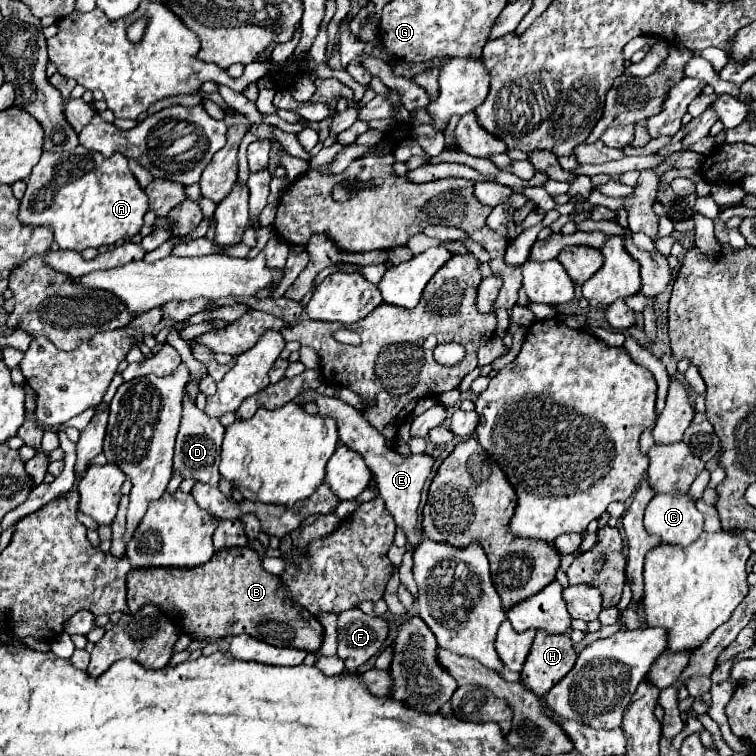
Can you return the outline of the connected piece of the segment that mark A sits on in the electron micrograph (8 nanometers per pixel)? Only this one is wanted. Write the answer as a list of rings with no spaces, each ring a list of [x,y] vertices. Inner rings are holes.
[[[78,146],[72,154],[42,154],[28,178],[18,218],[30,226],[52,228],[60,248],[82,252],[86,248],[130,240],[140,232],[146,212],[148,196],[122,154],[104,158],[102,154]]]

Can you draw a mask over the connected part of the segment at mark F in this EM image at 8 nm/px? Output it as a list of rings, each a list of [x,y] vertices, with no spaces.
[[[358,608],[342,612],[338,626],[338,656],[350,672],[356,672],[374,654],[378,654],[388,638],[388,622],[366,616]]]

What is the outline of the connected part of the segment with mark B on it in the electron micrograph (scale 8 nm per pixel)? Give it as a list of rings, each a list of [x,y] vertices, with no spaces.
[[[250,546],[242,548],[224,548],[214,554],[212,560],[208,560],[204,566],[196,568],[132,568],[126,576],[126,590],[128,590],[128,608],[130,612],[136,612],[140,606],[152,602],[158,608],[164,610],[164,614],[174,616],[178,624],[182,624],[182,632],[200,640],[200,634],[204,638],[224,638],[224,636],[238,636],[248,634],[256,640],[274,644],[274,646],[292,646],[308,652],[316,652],[322,644],[322,626],[316,618],[310,614],[306,616],[304,610],[296,604],[292,604],[292,598],[284,586],[284,582],[268,574],[262,568],[260,556]]]

